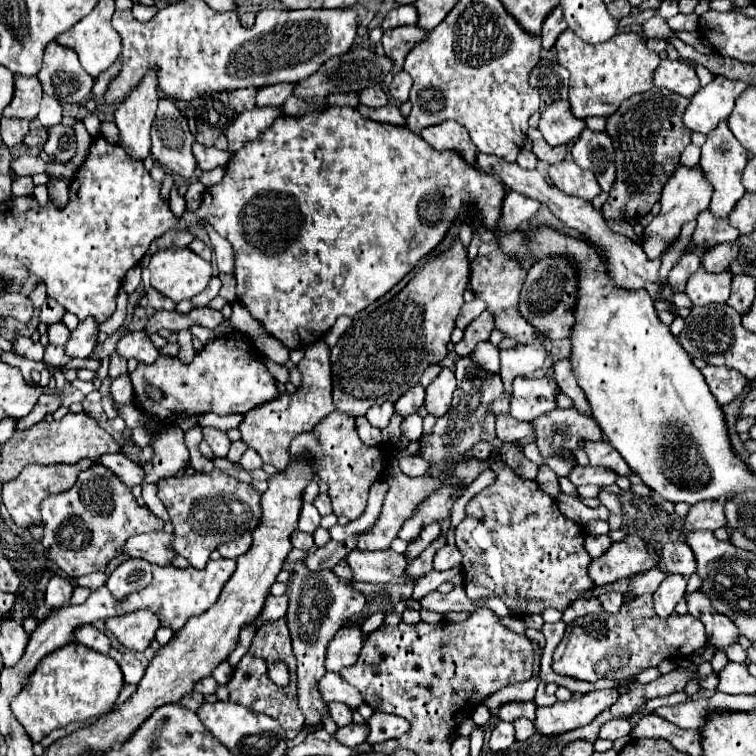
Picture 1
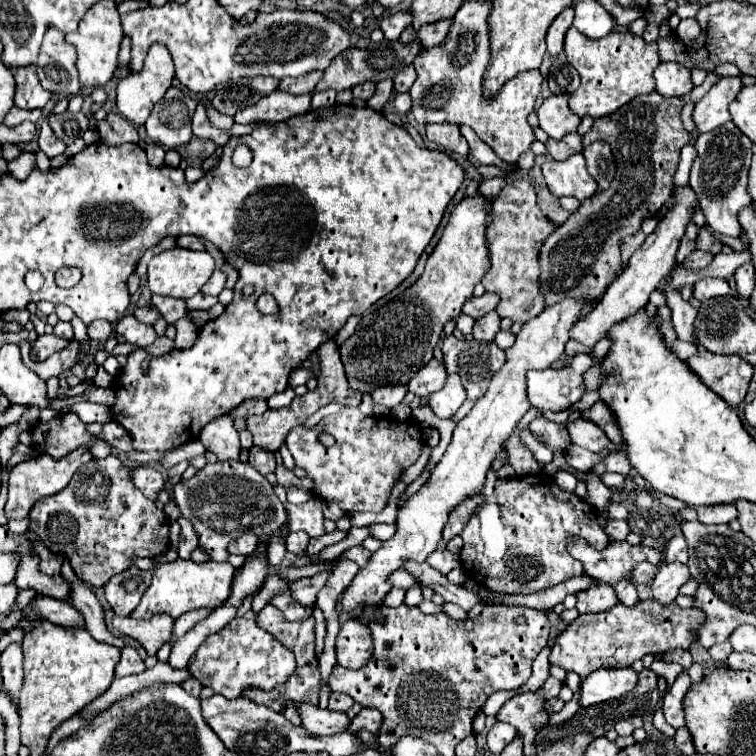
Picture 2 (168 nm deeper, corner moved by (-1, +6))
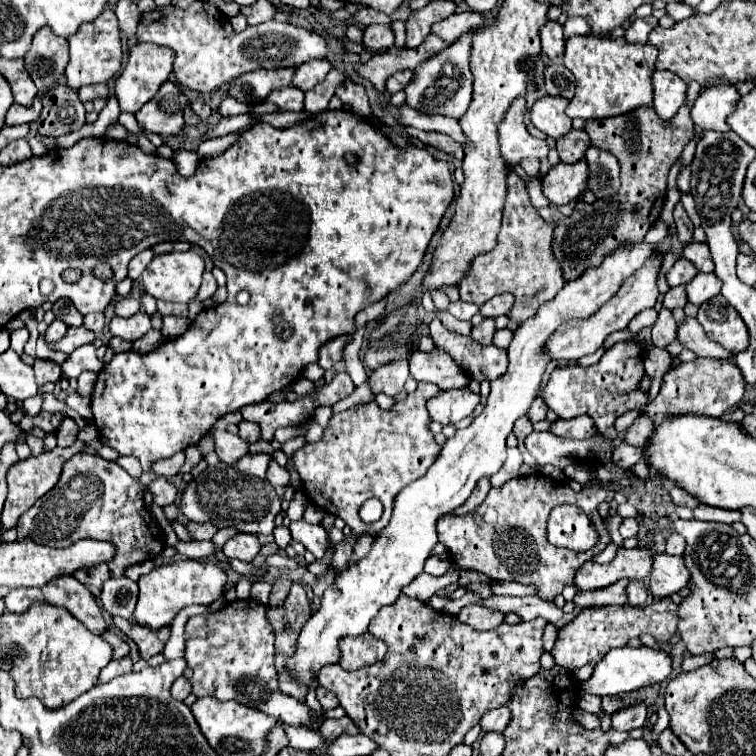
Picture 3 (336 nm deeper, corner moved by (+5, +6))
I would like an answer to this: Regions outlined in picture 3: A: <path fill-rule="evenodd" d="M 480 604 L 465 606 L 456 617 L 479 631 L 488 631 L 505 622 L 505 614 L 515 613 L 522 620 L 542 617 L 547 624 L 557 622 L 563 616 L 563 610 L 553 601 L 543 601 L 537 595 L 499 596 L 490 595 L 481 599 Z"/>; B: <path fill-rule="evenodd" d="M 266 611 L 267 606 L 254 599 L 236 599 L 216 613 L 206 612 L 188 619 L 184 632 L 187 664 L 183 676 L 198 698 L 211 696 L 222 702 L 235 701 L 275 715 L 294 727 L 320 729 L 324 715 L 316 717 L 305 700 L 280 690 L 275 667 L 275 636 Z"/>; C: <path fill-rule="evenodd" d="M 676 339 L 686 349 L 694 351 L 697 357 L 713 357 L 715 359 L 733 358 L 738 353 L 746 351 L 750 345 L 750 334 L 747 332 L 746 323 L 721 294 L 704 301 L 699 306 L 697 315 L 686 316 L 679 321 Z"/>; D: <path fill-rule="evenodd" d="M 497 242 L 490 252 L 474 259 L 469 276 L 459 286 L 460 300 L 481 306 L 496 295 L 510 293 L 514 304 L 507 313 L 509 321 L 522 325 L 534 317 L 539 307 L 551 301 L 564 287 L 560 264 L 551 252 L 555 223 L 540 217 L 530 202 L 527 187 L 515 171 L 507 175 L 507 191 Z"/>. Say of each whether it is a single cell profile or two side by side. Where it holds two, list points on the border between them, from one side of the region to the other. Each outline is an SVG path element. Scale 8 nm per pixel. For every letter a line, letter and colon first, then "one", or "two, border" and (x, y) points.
A: two, border (479, 605), (499, 610), (504, 614)
B: one
C: two, border (695, 316), (703, 332), (733, 355)
D: one

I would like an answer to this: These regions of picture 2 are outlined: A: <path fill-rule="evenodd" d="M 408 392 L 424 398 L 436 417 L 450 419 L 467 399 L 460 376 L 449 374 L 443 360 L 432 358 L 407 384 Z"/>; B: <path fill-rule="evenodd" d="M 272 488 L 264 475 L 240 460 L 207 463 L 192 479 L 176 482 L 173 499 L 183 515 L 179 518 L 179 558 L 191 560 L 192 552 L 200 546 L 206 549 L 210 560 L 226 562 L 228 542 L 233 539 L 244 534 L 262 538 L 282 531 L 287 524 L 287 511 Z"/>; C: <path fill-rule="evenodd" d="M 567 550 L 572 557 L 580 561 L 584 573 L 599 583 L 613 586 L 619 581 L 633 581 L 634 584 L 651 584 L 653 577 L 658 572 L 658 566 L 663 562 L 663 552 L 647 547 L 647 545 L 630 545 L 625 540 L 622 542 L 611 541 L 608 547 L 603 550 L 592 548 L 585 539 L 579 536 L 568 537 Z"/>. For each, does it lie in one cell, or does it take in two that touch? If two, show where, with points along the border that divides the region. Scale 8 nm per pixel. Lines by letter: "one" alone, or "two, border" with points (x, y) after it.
A: two, border (448, 373), (443, 386), (424, 399)
B: two, border (182, 516), (185, 516), (191, 522), (199, 545)
C: two, border (657, 566), (646, 561), (640, 562), (631, 571), (629, 579)

